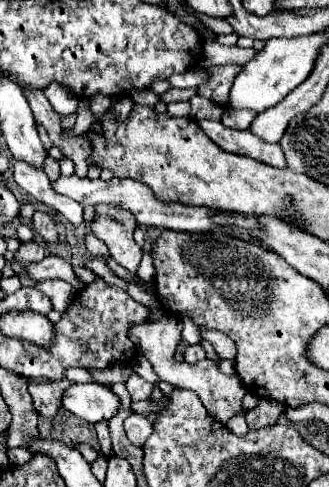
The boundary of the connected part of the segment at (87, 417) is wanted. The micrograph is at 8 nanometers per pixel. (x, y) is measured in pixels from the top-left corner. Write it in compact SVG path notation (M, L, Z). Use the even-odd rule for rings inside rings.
M71 383L63 391L61 403L67 411L87 423L97 423L101 419L109 421L119 409L119 397L99 383Z

